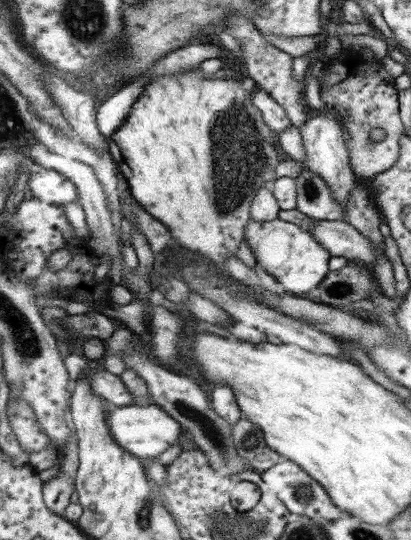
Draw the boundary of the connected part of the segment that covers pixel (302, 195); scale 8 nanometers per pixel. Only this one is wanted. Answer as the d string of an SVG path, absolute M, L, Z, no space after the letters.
M302 169L295 177L295 208L312 220L340 220L344 211L331 196L323 179Z

